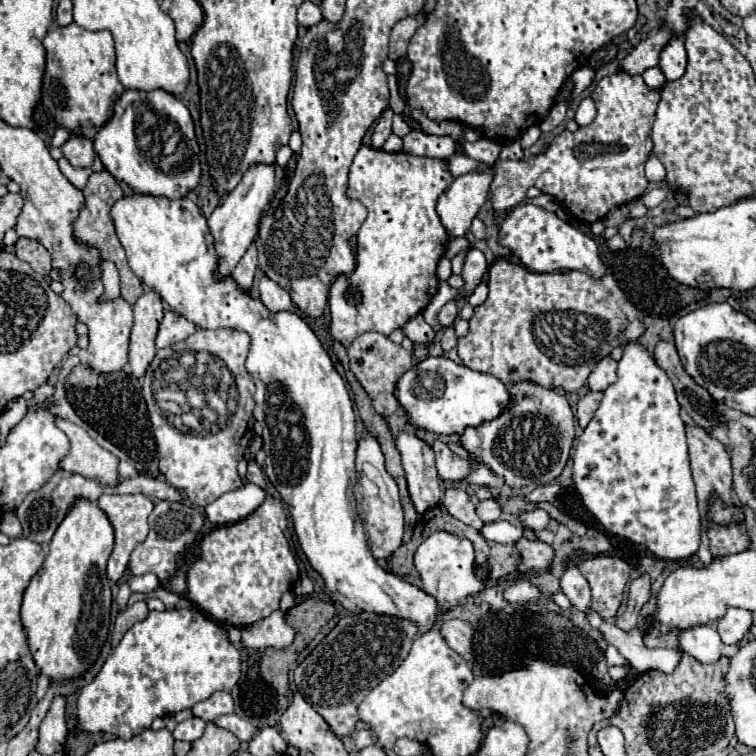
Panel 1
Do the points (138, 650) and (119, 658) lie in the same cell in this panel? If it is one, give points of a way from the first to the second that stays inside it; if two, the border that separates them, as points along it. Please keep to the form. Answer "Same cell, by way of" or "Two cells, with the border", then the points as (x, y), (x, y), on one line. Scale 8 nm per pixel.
Same cell, by way of (128, 654)

